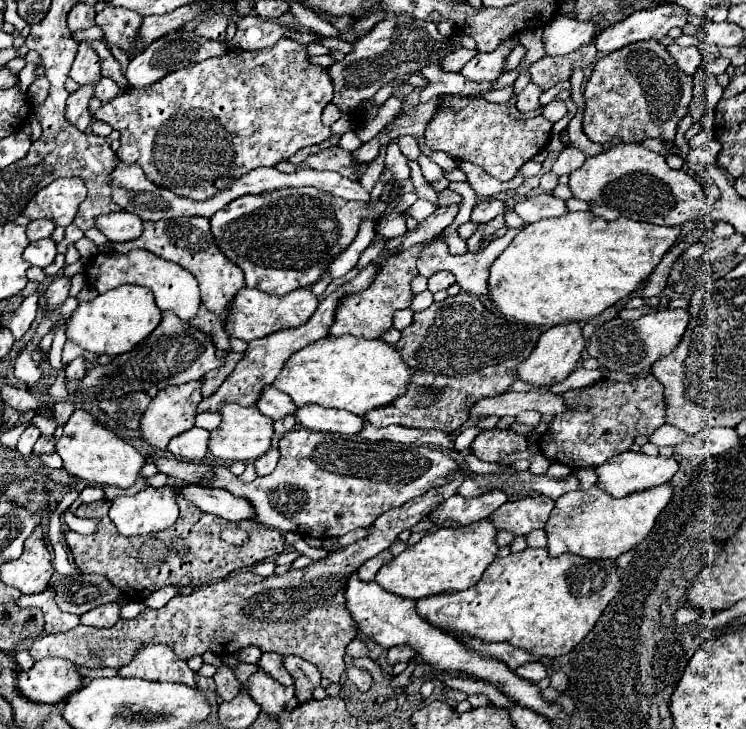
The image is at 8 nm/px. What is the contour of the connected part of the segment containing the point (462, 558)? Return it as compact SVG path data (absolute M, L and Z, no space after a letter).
M488 519L476 521L460 529L438 529L432 535L426 535L416 545L406 547L398 557L380 567L376 583L404 599L424 599L430 595L446 591L464 591L476 585L486 571L486 567L496 559L496 529Z

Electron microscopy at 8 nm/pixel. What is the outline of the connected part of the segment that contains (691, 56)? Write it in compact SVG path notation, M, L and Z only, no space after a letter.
M676 43L666 47L668 53L676 59L676 65L686 73L686 75L694 75L700 61L702 61L702 53L698 47L680 47Z

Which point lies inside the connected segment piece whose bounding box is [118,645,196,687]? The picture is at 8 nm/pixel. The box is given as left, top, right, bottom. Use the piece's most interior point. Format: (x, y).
(153, 662)

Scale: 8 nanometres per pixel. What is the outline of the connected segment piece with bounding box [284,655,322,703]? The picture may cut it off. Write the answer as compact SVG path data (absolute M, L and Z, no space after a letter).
M288 655L288 657L284 659L284 665L286 665L288 673L290 673L292 679L294 679L296 699L298 699L300 703L312 699L310 691L312 691L316 685L320 685L320 677L322 677L320 671L316 671L316 667L314 667L312 663L308 663L308 661L304 661L304 659L296 657L296 655Z

